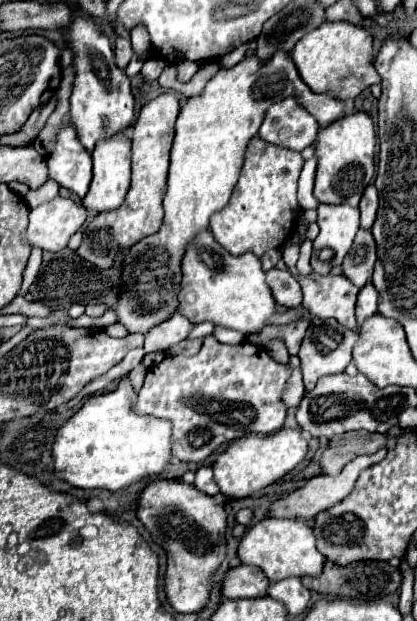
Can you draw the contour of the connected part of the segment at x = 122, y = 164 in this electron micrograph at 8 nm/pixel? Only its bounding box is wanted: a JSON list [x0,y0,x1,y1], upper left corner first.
[82,132,132,214]

